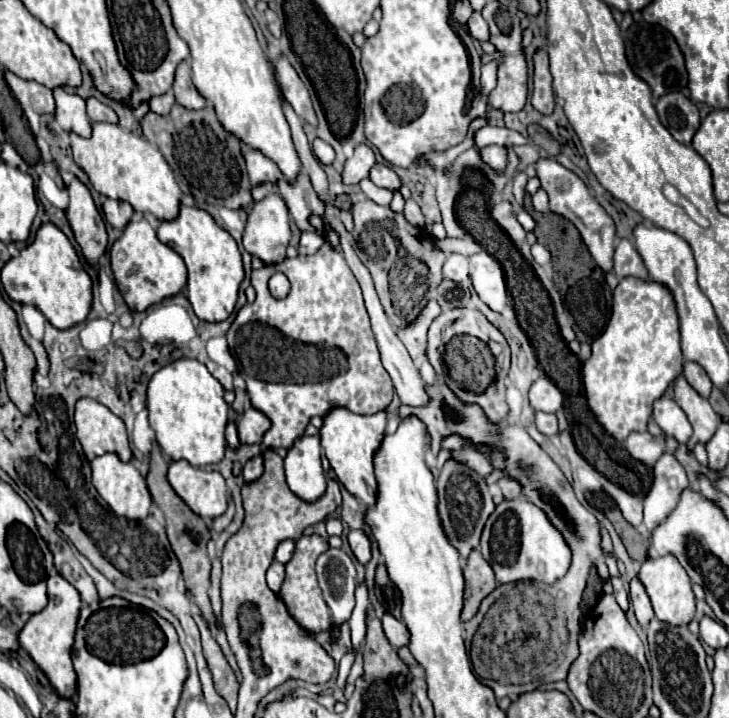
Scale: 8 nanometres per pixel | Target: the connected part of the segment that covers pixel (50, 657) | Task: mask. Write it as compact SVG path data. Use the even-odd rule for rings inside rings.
M60 574L49 576L46 580L50 602L38 614L32 614L26 626L18 634L18 642L24 652L38 664L38 668L48 676L52 688L60 698L74 698L76 694L76 672L72 666L72 646L76 634L76 622L80 612L80 594L78 590L64 580Z

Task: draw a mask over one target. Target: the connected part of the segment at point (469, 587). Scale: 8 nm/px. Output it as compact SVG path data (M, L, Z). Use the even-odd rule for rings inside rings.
M474 548L464 566L464 610L462 620L470 620L476 612L480 602L496 588L494 570L482 558L480 548Z

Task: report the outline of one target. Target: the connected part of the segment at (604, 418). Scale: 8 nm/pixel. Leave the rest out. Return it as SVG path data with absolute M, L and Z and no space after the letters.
M622 278L614 290L610 322L582 368L588 406L604 430L616 440L626 440L634 430L644 432L652 402L682 376L682 364L680 324L670 290L652 280Z

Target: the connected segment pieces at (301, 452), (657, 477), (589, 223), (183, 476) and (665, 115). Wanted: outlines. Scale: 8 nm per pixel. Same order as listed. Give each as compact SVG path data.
M300 436L284 458L288 486L298 498L306 502L320 498L326 490L326 478L320 456L322 456L320 438Z
M664 454L654 466L654 482L644 498L644 526L648 534L668 518L686 488L688 478L684 468L672 454Z
M544 158L538 160L536 164L536 172L538 178L542 182L542 188L548 192L550 198L550 210L554 214L560 214L564 218L568 218L580 232L584 244L588 246L592 258L596 260L596 264L608 272L612 270L612 256L614 256L614 240L616 240L616 226L612 216L596 202L596 198L590 194L590 190L586 188L586 184L568 168L564 168L562 164L558 164L554 158Z
M176 460L168 468L168 482L200 518L206 520L224 514L228 488L220 472L200 470L188 460Z
M682 92L664 94L656 100L656 112L668 132L682 144L690 144L700 126L700 114L696 104Z

